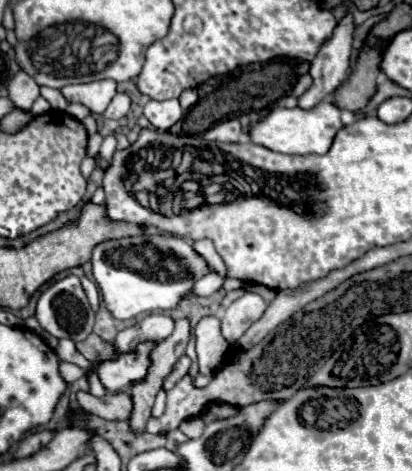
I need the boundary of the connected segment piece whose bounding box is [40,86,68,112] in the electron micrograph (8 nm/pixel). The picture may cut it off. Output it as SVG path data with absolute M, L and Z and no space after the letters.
M42 86L42 88L40 88L40 96L46 98L46 100L50 102L52 110L60 110L60 112L64 112L66 106L68 106L68 102L64 100L64 96L62 96L58 90L54 90L54 88L46 88L46 86Z

